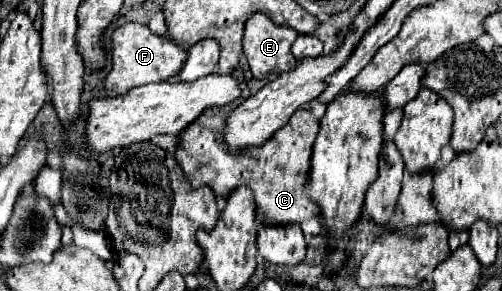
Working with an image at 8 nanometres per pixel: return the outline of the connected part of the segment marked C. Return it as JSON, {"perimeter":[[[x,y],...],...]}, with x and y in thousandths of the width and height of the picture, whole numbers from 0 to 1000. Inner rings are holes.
{"perimeter":[[[466,247],[466,261],[478,282],[482,330],[442,371],[418,371],[410,378],[394,412],[386,412],[363,460],[359,515],[351,522],[351,550],[371,584],[371,612],[378,612],[378,632],[386,646],[414,639],[434,674],[454,680],[466,646],[490,632],[510,680],[514,742],[526,742],[526,770],[538,777],[562,777],[562,770],[602,770],[618,756],[622,742],[637,735],[637,715],[629,694],[618,687],[610,667],[610,625],[618,598],[618,543],[622,543],[622,502],[637,447],[637,412],[625,405],[614,378],[594,378],[582,392],[570,433],[562,433],[538,481],[530,481],[524,505],[524,540],[510,536],[504,505],[484,509],[474,529],[462,529],[446,481],[442,481],[442,440],[450,419],[454,385],[478,357],[486,337],[494,337],[494,296],[482,268],[482,247]]]}

